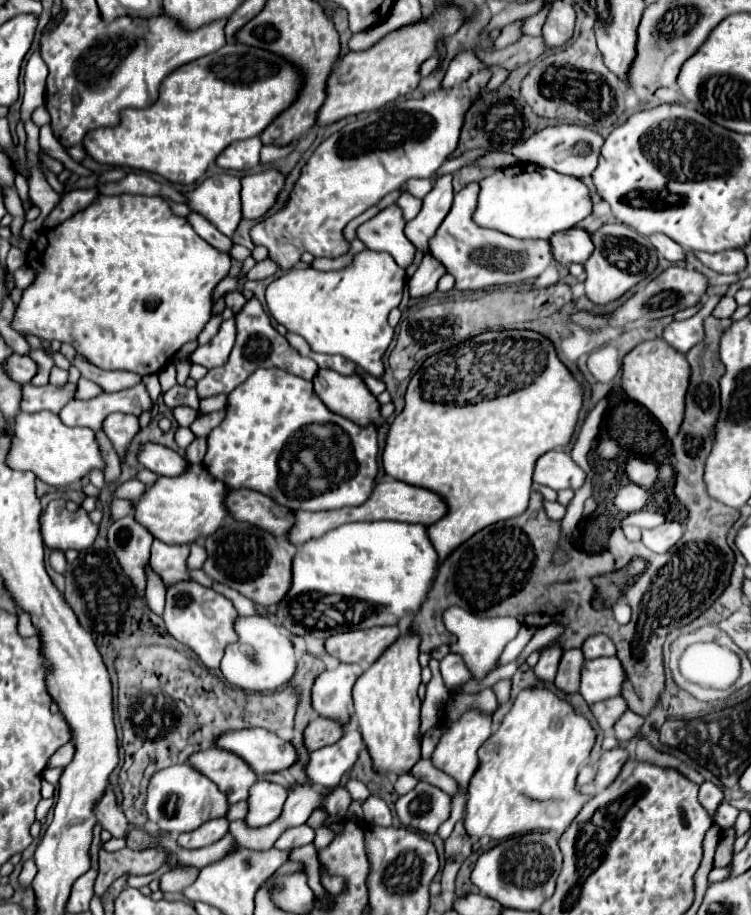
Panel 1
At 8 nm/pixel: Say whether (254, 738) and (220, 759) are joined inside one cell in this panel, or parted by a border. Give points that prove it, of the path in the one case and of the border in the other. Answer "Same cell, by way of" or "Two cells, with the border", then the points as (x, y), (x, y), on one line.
Two cells, with the border (217, 747), (229, 750), (229, 753), (234, 753), (237, 757), (243, 758), (259, 776)

